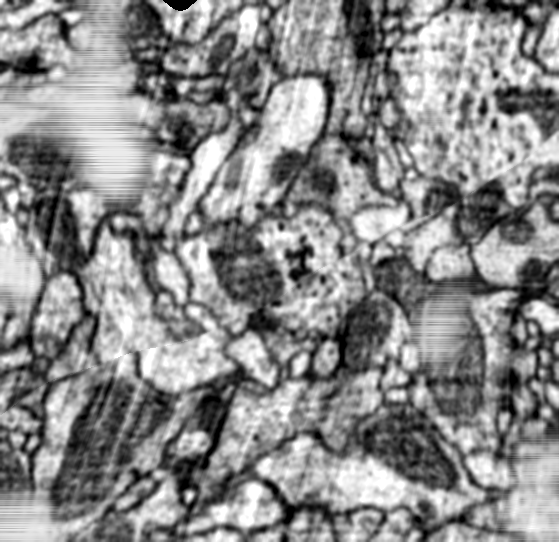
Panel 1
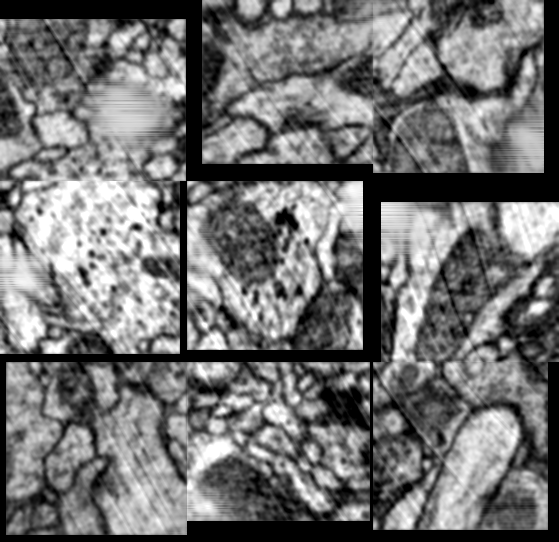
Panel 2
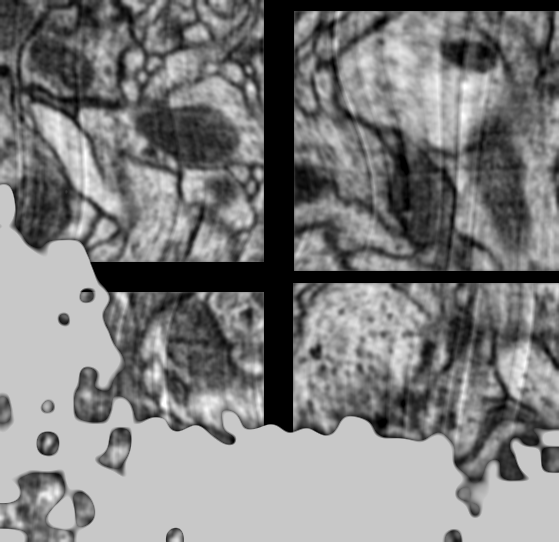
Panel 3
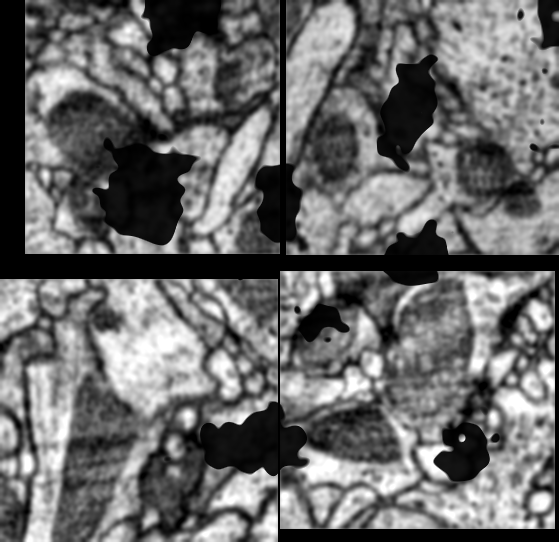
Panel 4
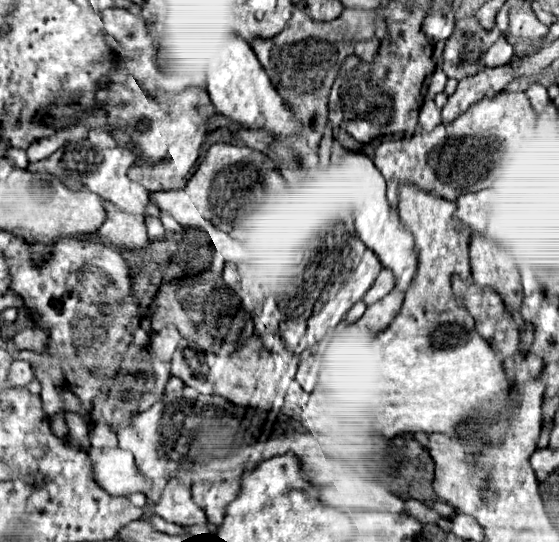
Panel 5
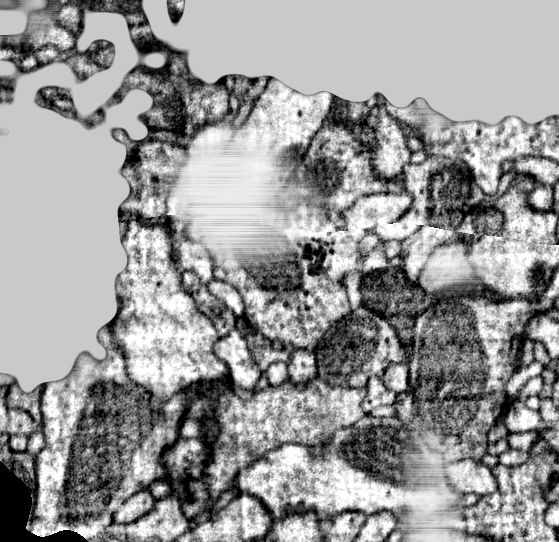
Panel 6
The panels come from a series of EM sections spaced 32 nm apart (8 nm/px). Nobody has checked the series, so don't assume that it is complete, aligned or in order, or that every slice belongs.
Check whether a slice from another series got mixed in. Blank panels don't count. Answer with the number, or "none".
none

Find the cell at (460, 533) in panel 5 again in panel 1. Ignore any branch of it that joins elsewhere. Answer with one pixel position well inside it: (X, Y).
(142, 489)

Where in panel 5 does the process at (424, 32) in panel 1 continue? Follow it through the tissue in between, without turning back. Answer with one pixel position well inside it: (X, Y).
(45, 62)

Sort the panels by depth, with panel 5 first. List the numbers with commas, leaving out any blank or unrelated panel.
5, 3, 4, 2, 6, 1

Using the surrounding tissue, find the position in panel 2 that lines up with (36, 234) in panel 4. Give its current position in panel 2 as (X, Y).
(23, 416)

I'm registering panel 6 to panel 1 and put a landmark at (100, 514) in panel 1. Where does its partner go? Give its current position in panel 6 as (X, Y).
(104, 523)

